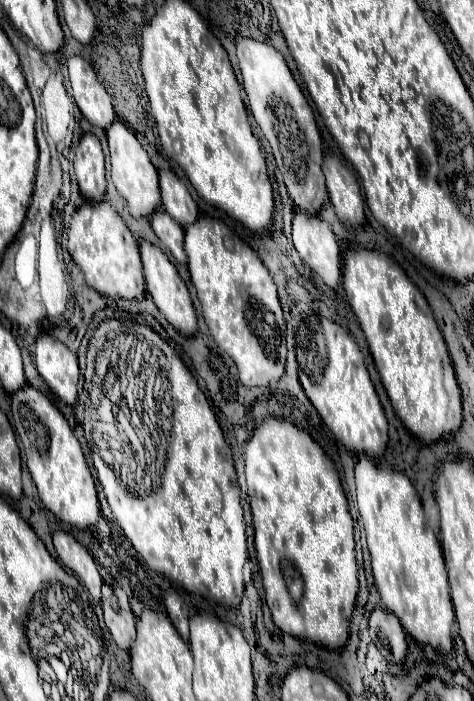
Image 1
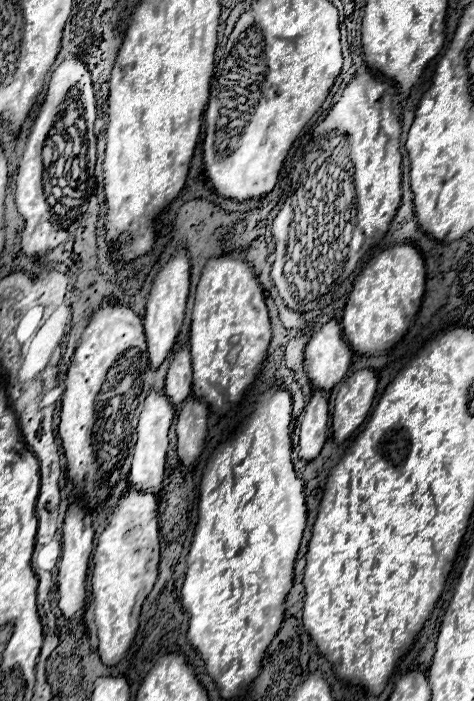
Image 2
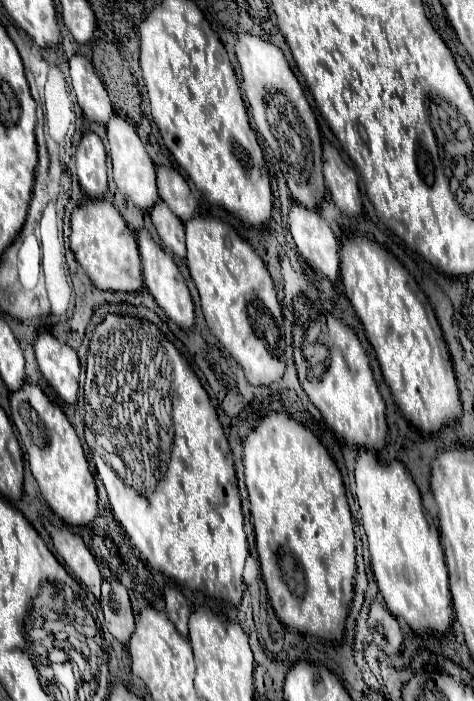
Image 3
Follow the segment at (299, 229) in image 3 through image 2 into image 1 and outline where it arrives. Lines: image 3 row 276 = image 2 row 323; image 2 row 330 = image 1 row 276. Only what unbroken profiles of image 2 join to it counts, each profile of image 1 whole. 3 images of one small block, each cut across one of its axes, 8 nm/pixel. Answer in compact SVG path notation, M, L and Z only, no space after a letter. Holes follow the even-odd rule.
M294 214L292 240L302 262L318 274L328 288L336 288L342 276L342 252L332 228L318 216Z

